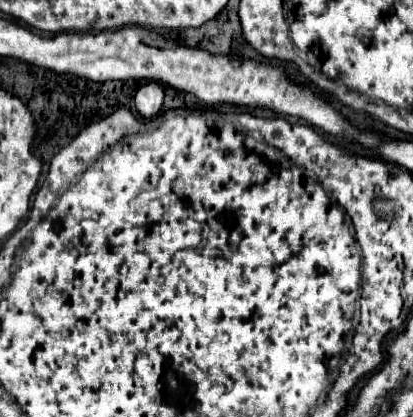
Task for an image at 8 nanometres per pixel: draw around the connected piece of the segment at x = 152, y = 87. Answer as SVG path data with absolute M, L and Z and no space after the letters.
M149 81L149 83L141 85L135 95L135 105L137 105L137 111L141 113L141 117L151 119L153 115L157 115L163 105L163 97L165 97L165 91L159 81Z

